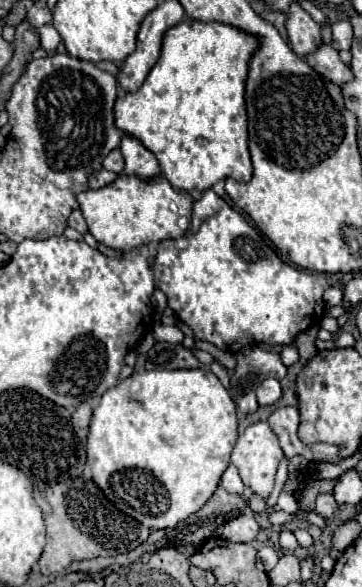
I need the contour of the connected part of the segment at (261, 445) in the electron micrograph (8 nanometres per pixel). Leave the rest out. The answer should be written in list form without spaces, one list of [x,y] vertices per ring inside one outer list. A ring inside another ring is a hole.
[[[253,423],[253,425],[249,425],[245,429],[243,435],[239,435],[239,439],[237,439],[235,447],[233,447],[233,453],[231,453],[231,463],[239,469],[245,487],[255,491],[263,499],[267,499],[271,489],[273,489],[273,481],[275,481],[279,461],[283,457],[285,455],[283,455],[283,449],[279,445],[279,439],[273,433],[273,429],[269,427],[269,423]]]

